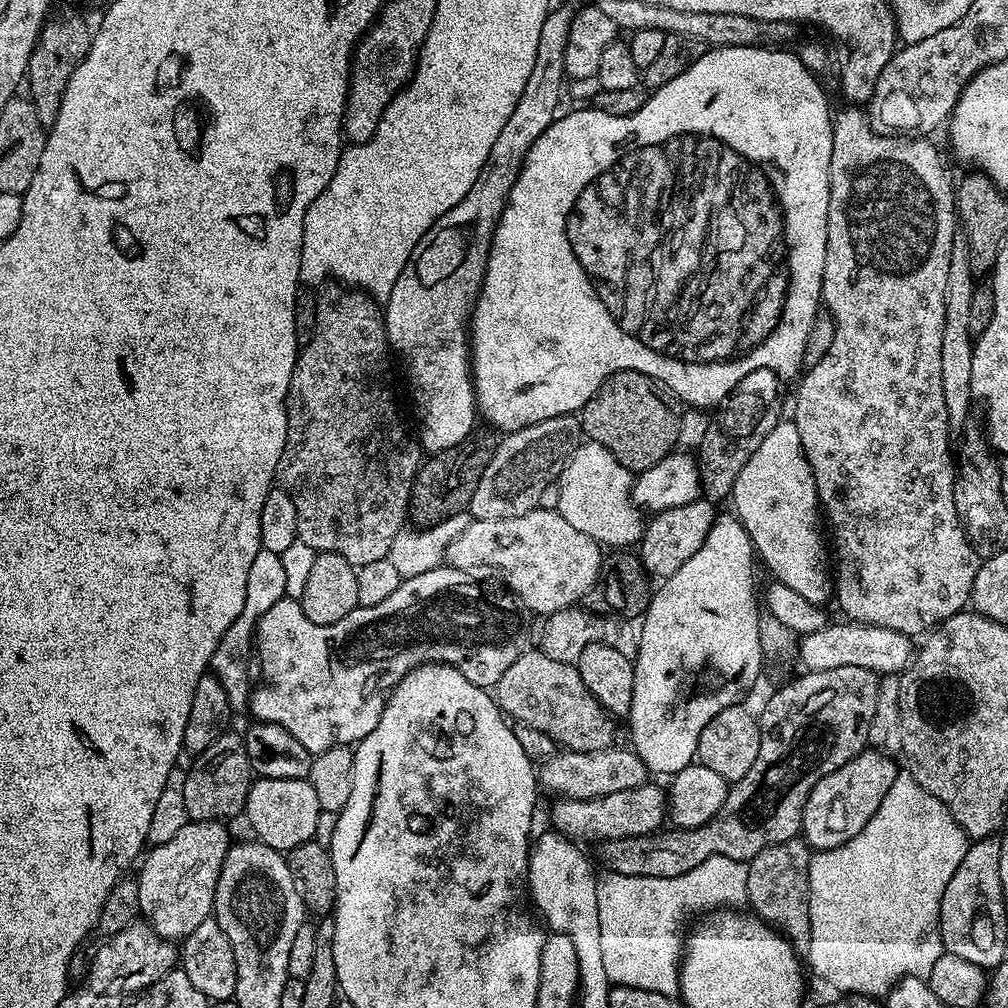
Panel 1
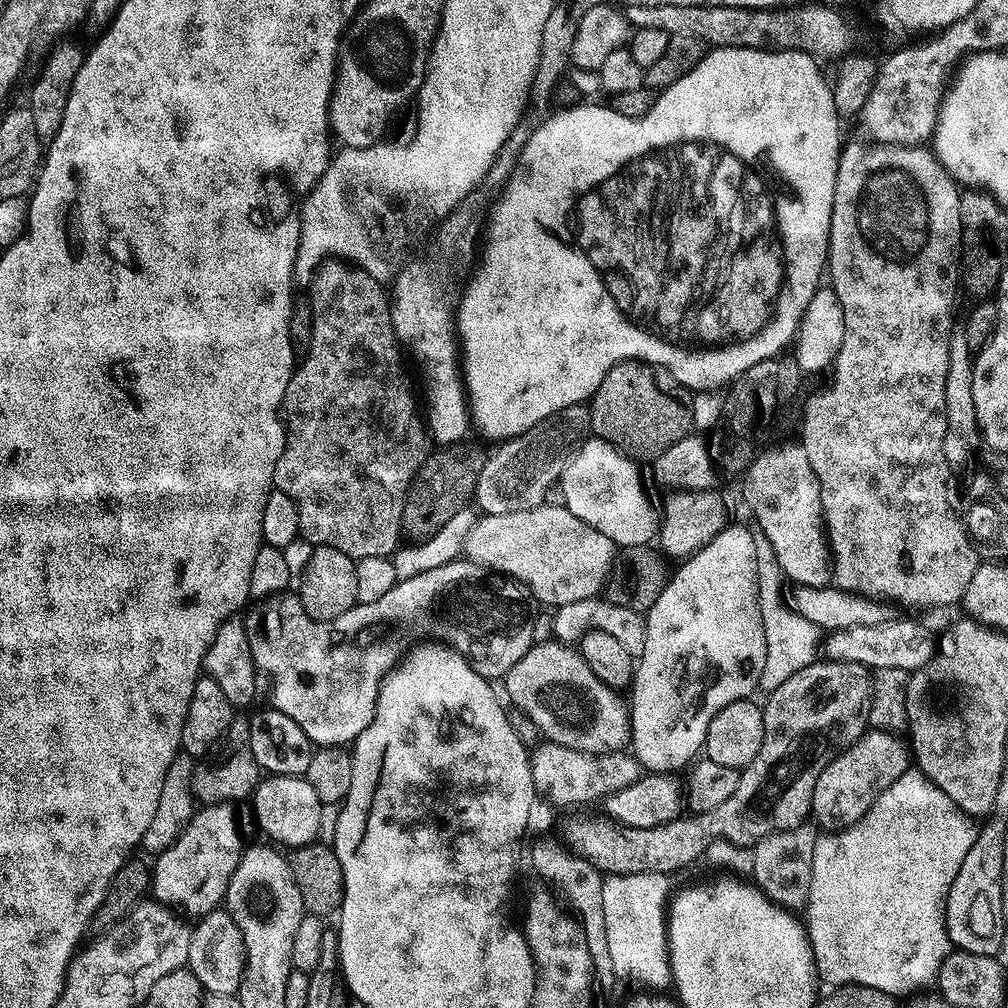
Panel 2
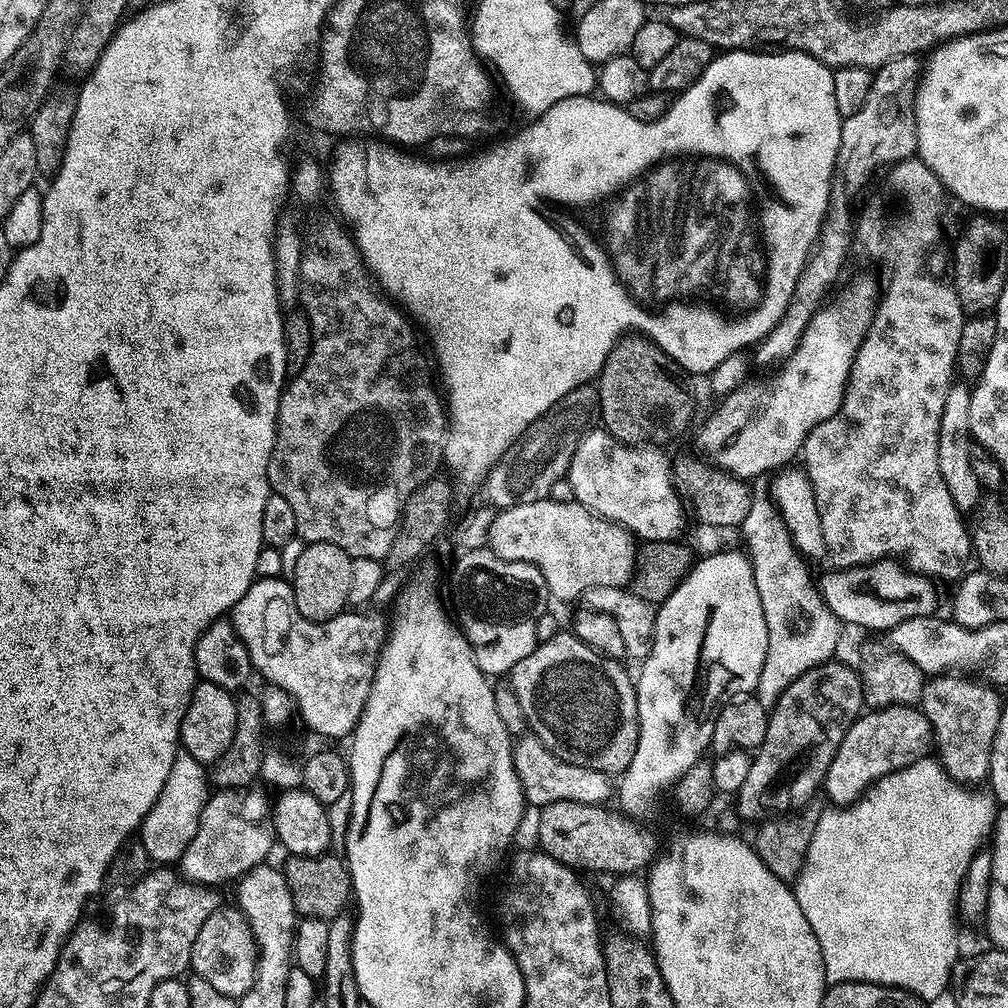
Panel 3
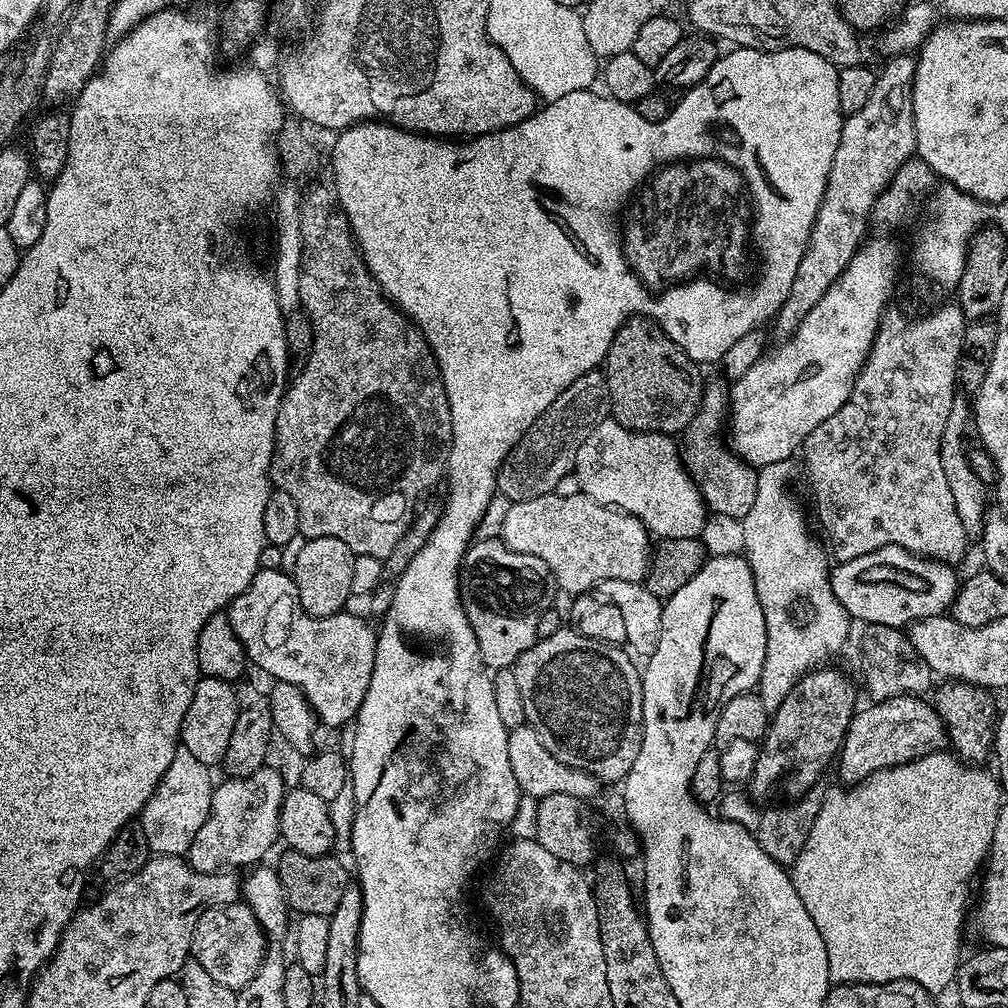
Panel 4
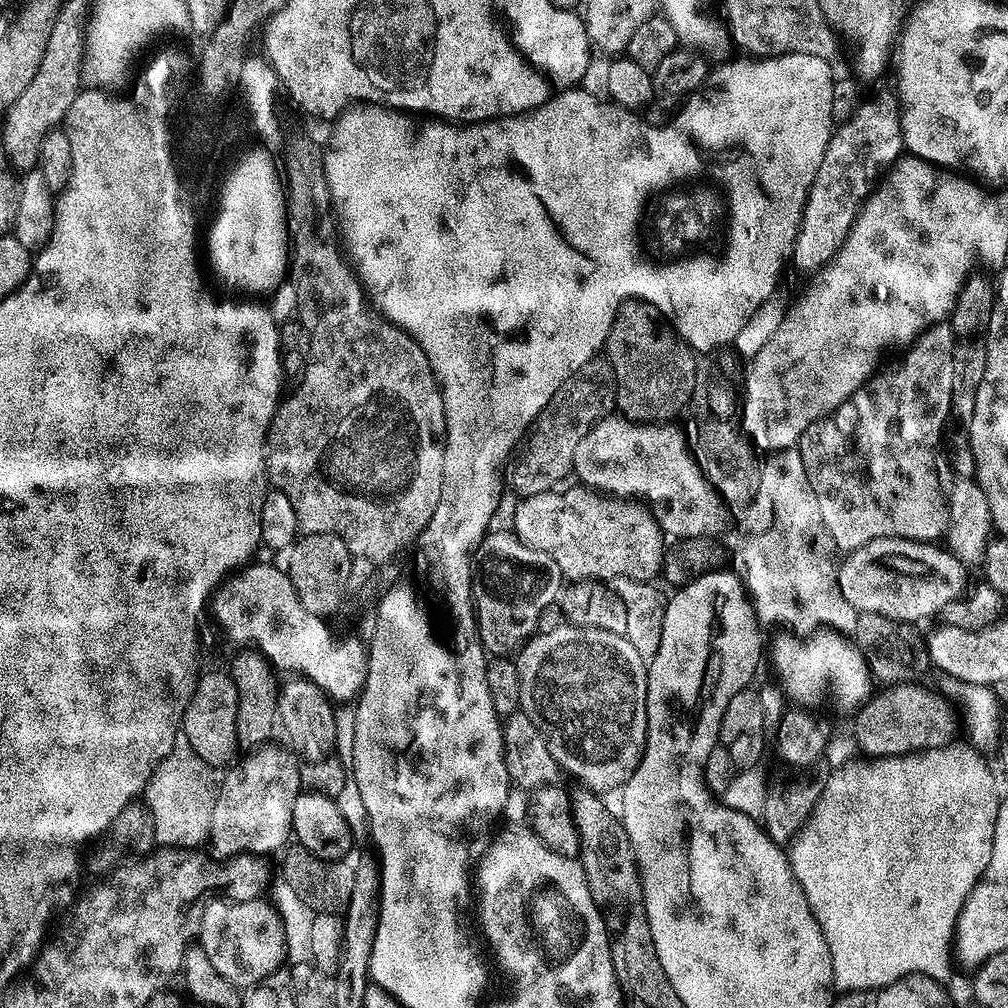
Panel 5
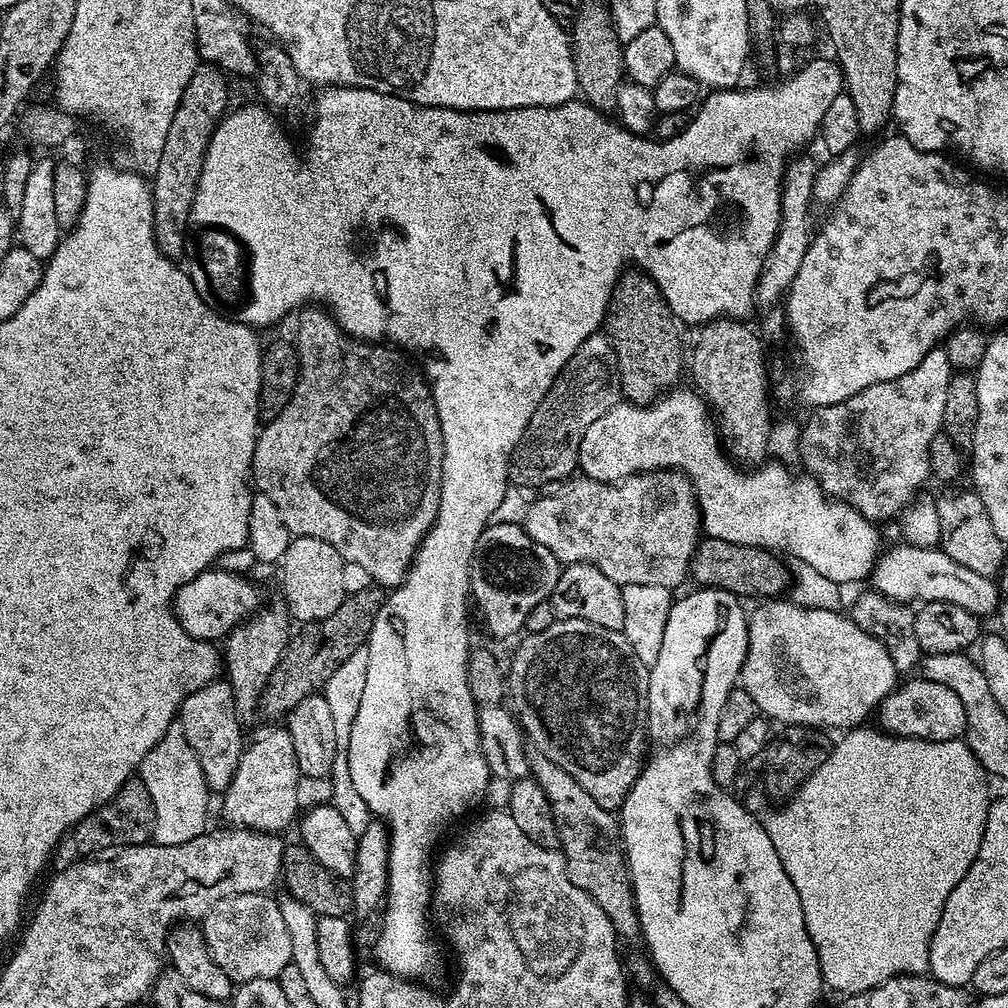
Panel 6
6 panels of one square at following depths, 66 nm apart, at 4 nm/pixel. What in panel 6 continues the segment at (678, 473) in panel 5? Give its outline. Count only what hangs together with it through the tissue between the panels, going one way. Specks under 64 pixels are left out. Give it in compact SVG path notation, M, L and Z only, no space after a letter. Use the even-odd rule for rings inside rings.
M677 387L650 404L621 402L606 410L606 414L602 414L598 422L593 422L582 438L579 471L589 480L614 484L627 476L637 476L639 472L679 470L695 481L702 528L711 539L779 550L781 553L789 552L796 559L794 561L813 567L839 586L852 584L863 576L864 579L871 577L872 569L882 555L880 532L876 529L879 527L861 512L855 512L849 504L833 503L820 485L807 474L801 475L800 484L792 484L792 476L784 469L787 467L783 463L764 462L748 470L748 473L739 472L735 468L737 465L727 455L724 457L720 453L720 440L716 437L717 425L714 420L712 425L712 420L708 417L709 405L700 392L688 388Z

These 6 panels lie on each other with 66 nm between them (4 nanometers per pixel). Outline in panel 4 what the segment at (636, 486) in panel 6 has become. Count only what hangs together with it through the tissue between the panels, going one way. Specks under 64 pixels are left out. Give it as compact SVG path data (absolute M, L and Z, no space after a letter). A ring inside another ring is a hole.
M549 494L530 498L526 502L511 503L498 535L504 547L522 556L538 558L541 564L548 567L554 584L556 579L557 586L564 592L572 592L571 594L587 593L595 589L602 580L641 583L648 575L650 563L650 533L642 521L627 512L618 512L615 508L595 504L583 494L560 495Z

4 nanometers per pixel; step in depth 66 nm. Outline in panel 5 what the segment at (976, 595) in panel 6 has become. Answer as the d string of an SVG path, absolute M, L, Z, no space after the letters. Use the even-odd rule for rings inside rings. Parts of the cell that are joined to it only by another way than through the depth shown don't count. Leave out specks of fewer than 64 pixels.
M878 538L855 548L838 568L841 590L858 613L882 614L905 622L917 622L943 613L947 604L961 599L969 569L947 547L936 542L906 538Z

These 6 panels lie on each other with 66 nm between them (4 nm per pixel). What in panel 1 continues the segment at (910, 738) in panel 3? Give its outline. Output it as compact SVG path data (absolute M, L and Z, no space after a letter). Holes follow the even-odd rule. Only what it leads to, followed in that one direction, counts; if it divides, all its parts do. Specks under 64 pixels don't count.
M865 750L816 783L814 790L810 790L810 798L806 798L802 825L802 836L809 848L823 850L842 846L874 818L882 798L886 798L886 790L894 786L898 775L895 762L888 756L891 755L880 750Z

